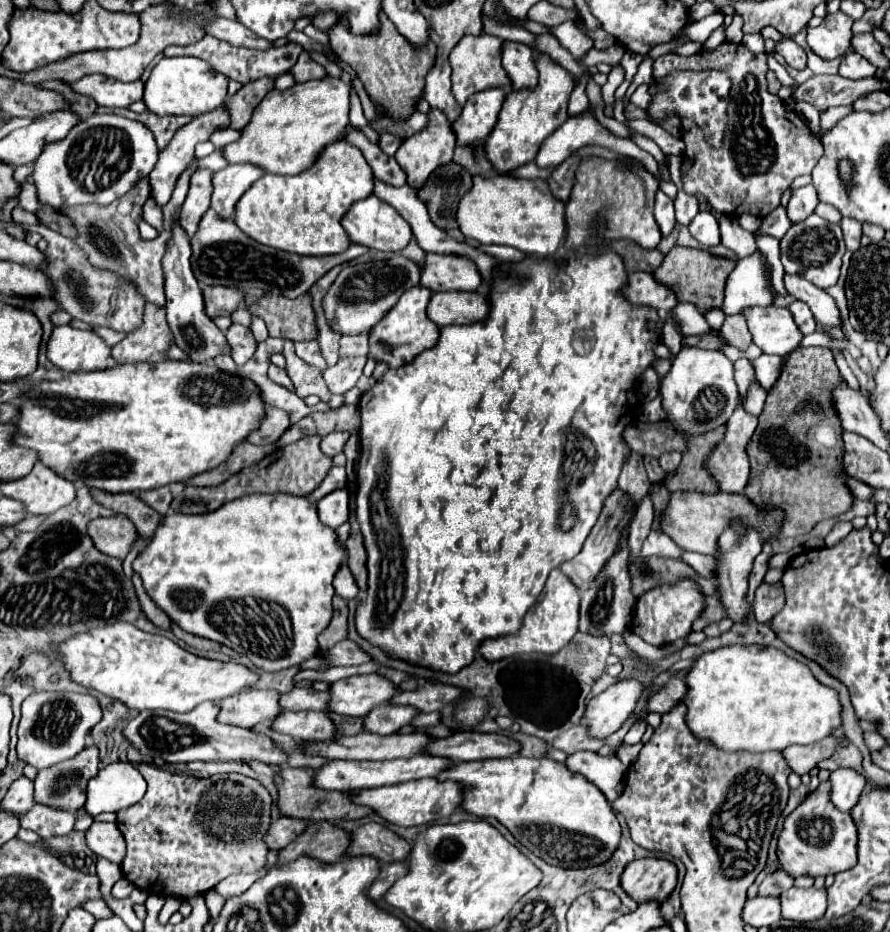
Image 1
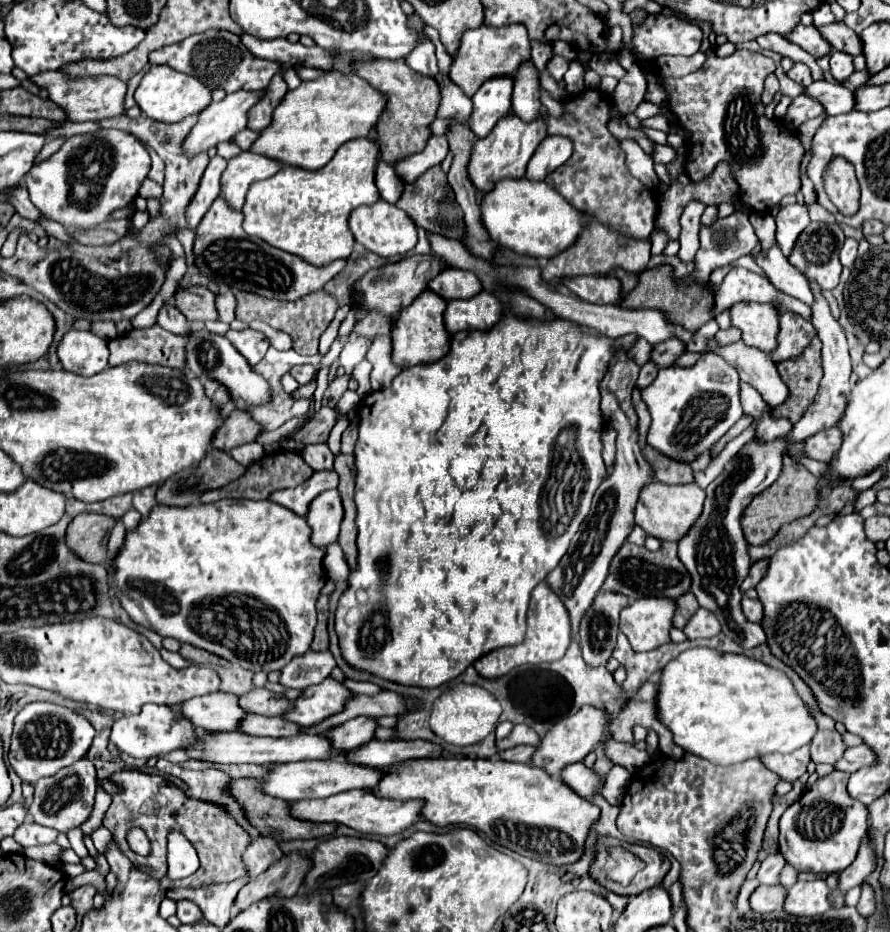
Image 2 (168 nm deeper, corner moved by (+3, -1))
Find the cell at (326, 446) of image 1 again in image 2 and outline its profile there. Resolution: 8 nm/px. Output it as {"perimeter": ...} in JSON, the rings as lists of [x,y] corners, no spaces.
{"perimeter":[[[327,444],[317,446],[305,446],[301,456],[307,460],[307,464],[313,470],[333,470],[333,454]]]}

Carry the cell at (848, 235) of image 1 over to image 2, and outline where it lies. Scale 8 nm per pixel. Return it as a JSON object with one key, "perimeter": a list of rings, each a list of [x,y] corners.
{"perimeter":[[[853,238],[845,240],[845,246],[841,248],[841,264],[845,268],[853,268],[853,262],[857,258],[857,246],[859,246],[859,242]]]}

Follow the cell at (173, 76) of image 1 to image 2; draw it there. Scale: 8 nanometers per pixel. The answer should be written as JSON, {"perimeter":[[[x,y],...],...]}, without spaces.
{"perimeter":[[[151,66],[143,76],[139,88],[135,90],[135,102],[149,118],[173,124],[177,120],[183,120],[185,116],[199,114],[201,110],[205,110],[211,104],[211,90],[205,88],[193,76],[177,72],[169,66]]]}

